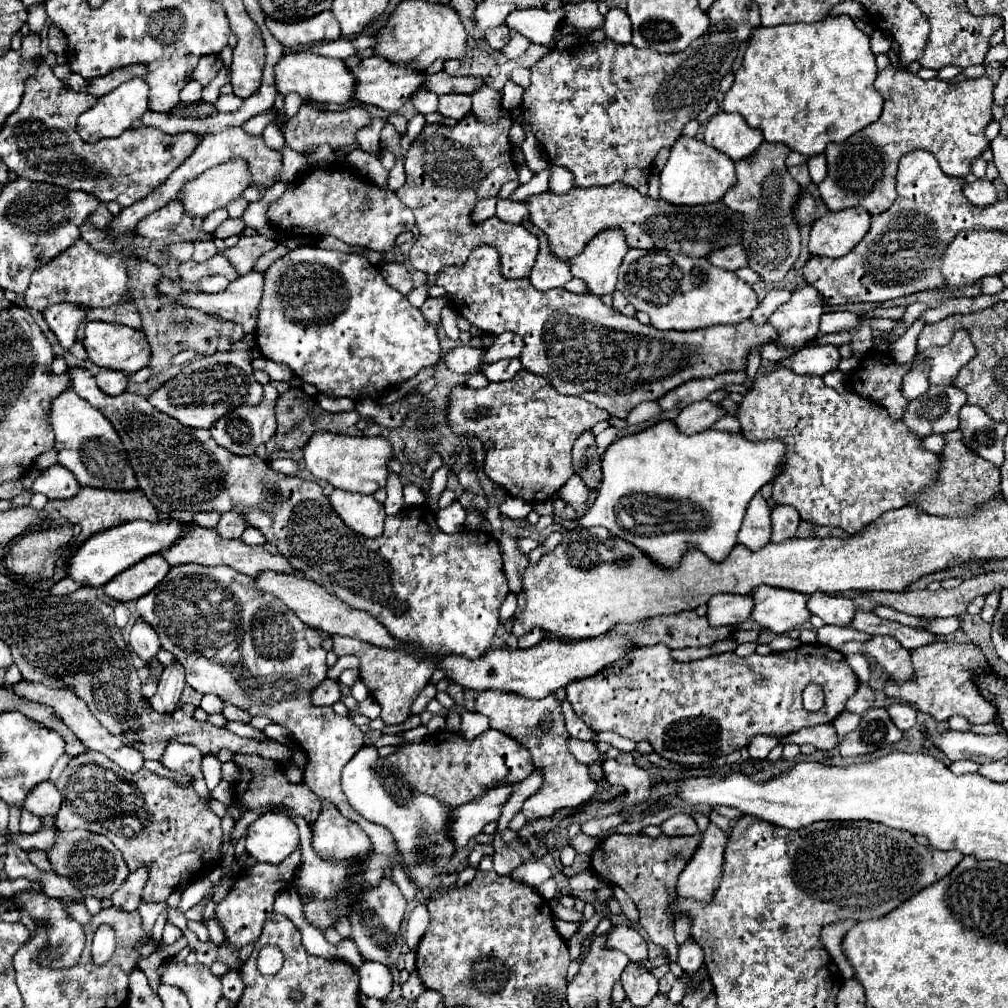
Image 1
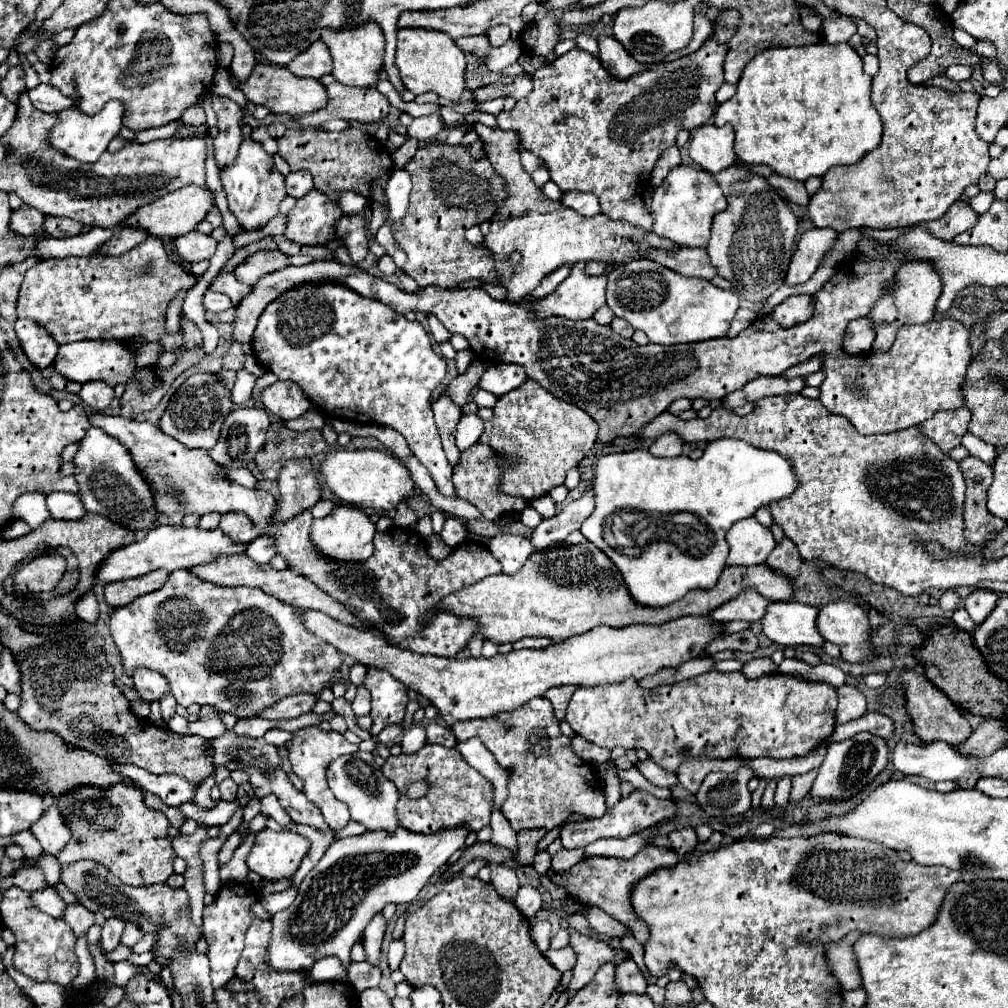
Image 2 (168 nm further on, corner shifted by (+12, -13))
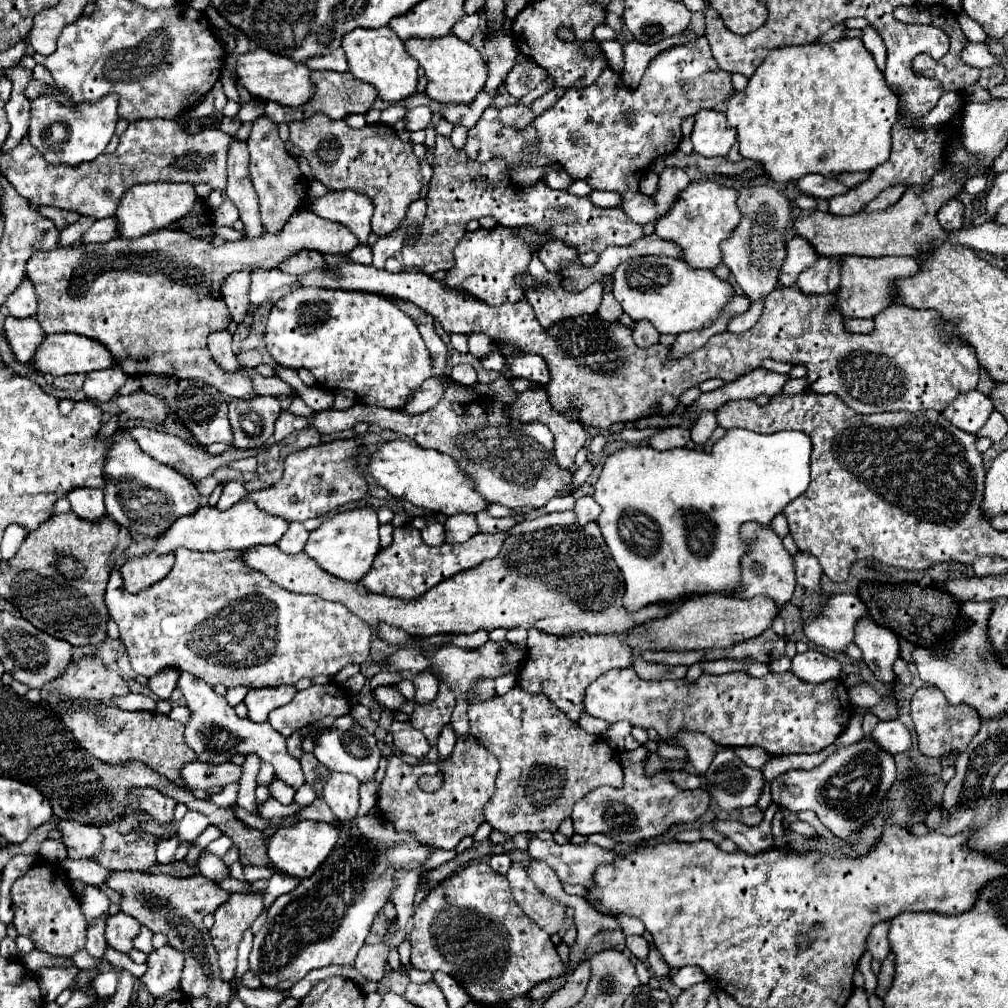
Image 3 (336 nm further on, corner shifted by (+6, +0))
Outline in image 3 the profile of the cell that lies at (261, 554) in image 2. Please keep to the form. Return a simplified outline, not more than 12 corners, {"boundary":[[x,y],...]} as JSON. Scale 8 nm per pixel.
{"boundary":[[290,522],[276,546],[284,554],[298,554],[308,530]]}

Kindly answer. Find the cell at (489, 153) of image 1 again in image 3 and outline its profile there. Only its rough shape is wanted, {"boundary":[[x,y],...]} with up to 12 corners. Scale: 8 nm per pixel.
{"boundary":[[436,136],[408,270],[454,268],[468,220],[554,222],[578,254],[644,236],[620,208],[514,186],[502,156],[474,162]]}

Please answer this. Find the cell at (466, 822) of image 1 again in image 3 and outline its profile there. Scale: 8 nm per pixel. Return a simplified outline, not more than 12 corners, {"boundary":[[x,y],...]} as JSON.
{"boundary":[[362,816],[270,906],[250,970],[354,966],[398,870],[434,846]]}

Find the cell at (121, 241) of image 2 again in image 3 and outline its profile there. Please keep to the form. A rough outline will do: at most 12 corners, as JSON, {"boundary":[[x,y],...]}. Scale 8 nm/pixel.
{"boundary":[[114,216],[96,220],[82,242],[108,242],[120,236]]}

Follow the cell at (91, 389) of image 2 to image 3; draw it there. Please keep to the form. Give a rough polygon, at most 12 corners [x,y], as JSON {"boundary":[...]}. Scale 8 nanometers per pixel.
{"boundary":[[120,366],[86,374],[82,392],[108,402],[128,374]]}

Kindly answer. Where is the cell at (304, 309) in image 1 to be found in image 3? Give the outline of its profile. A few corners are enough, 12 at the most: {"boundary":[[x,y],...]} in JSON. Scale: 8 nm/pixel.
{"boundary":[[296,288],[270,310],[278,364],[402,410],[434,368],[394,300]]}

